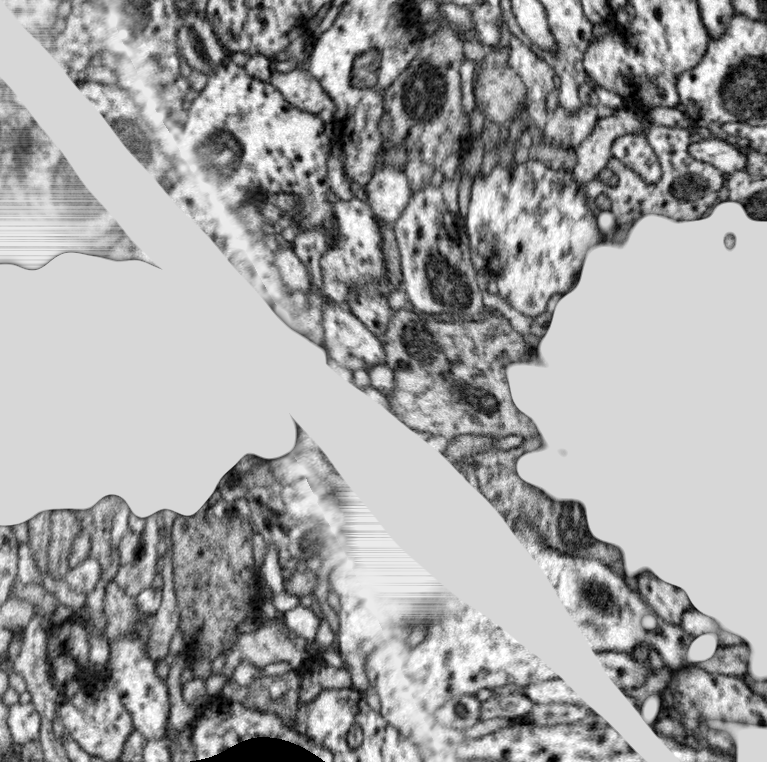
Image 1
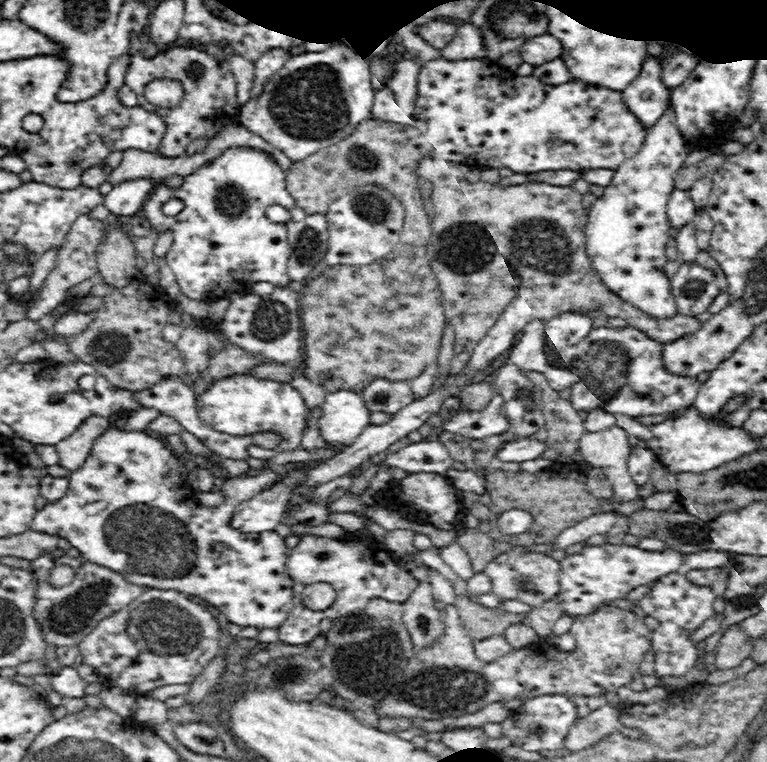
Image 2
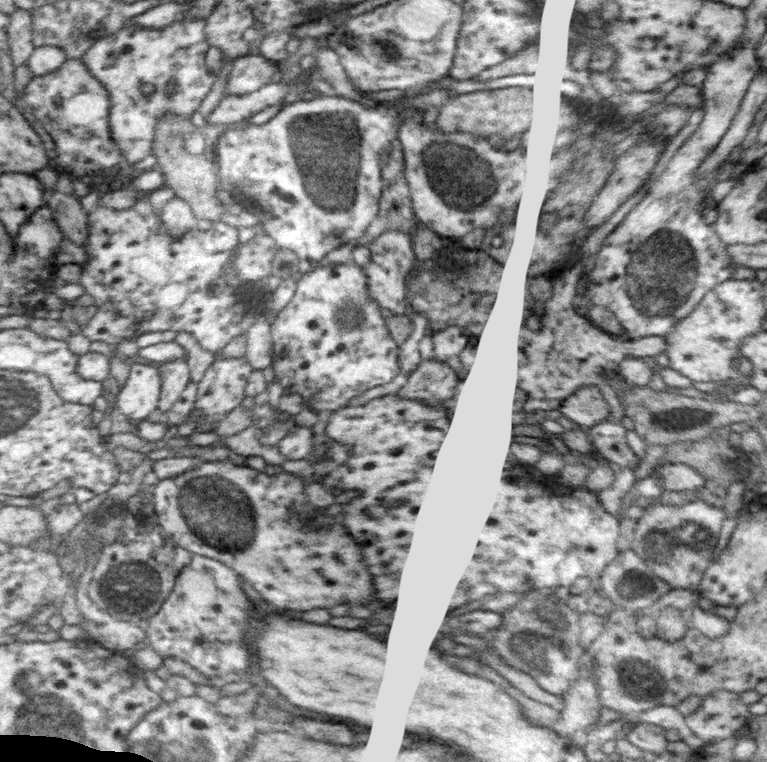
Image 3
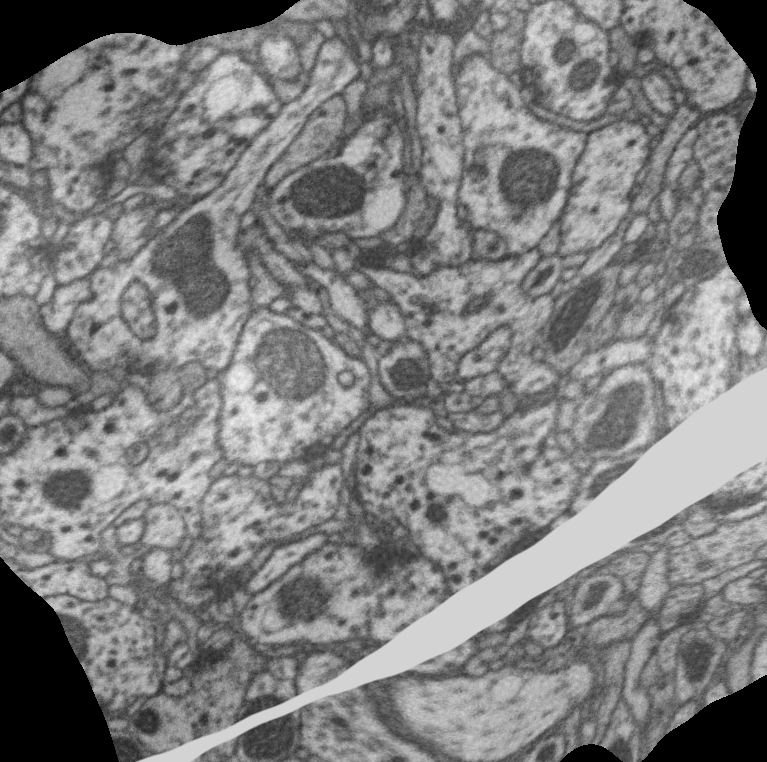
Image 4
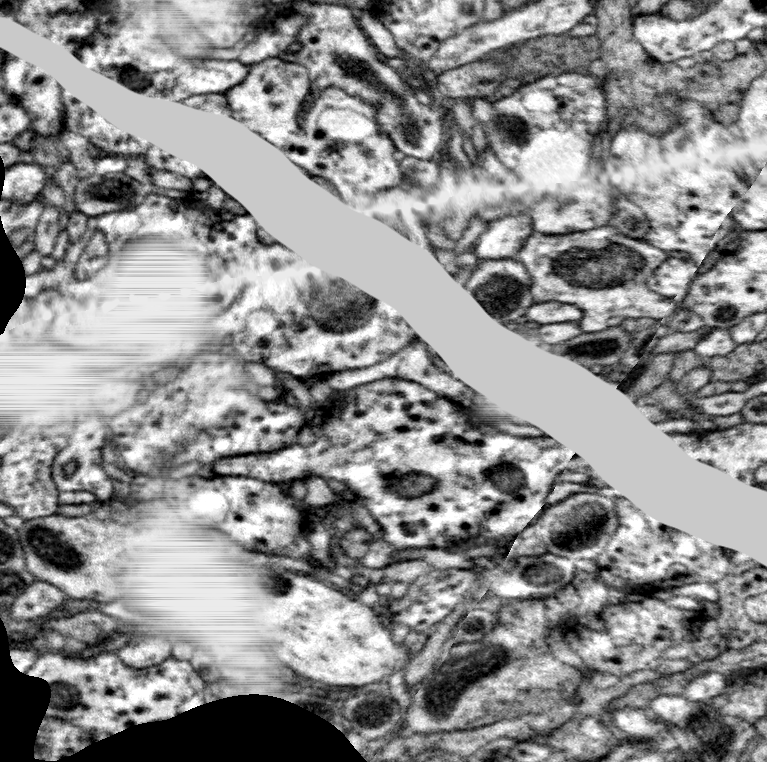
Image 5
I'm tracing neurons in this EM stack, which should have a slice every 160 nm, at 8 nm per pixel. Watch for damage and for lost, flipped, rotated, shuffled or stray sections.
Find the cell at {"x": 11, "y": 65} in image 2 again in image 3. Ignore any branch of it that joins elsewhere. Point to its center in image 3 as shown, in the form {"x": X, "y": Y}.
{"x": 171, "y": 58}

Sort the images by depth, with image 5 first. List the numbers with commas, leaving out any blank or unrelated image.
5, 4, 3, 2, 1

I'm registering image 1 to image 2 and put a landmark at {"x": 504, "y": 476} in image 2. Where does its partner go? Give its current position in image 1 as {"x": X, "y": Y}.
{"x": 241, "y": 522}

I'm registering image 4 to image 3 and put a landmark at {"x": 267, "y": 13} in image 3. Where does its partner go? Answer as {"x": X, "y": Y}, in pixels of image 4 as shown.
{"x": 69, "y": 186}

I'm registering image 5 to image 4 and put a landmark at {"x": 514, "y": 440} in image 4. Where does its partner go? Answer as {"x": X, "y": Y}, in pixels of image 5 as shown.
{"x": 524, "y": 457}

